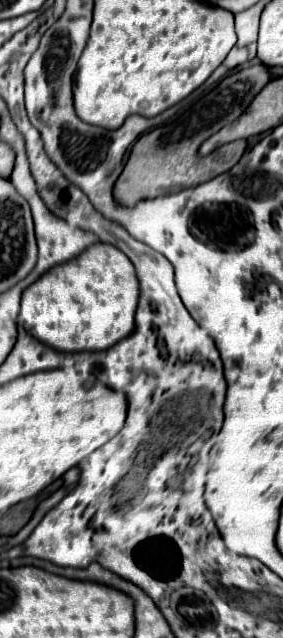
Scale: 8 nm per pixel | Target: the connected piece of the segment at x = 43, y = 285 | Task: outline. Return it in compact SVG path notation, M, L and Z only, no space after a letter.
M94 244L78 258L54 266L38 282L22 292L22 310L18 326L22 326L38 342L56 352L98 352L108 350L134 330L134 312L138 304L138 280L132 262L110 244Z

